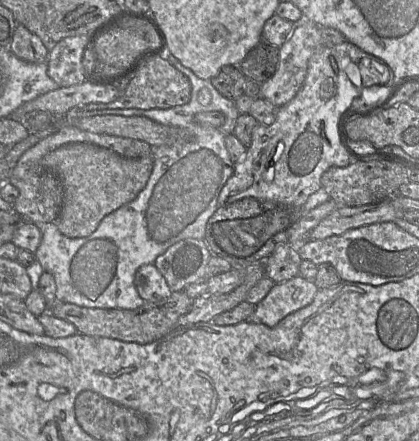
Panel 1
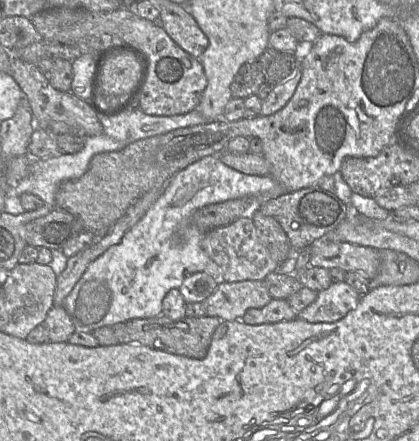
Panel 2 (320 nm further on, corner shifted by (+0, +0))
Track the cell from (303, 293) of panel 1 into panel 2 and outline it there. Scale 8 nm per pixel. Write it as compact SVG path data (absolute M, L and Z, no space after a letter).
M346 282L332 283L318 292L317 298L297 314L297 318L310 323L332 323L344 318L356 308L361 295Z

